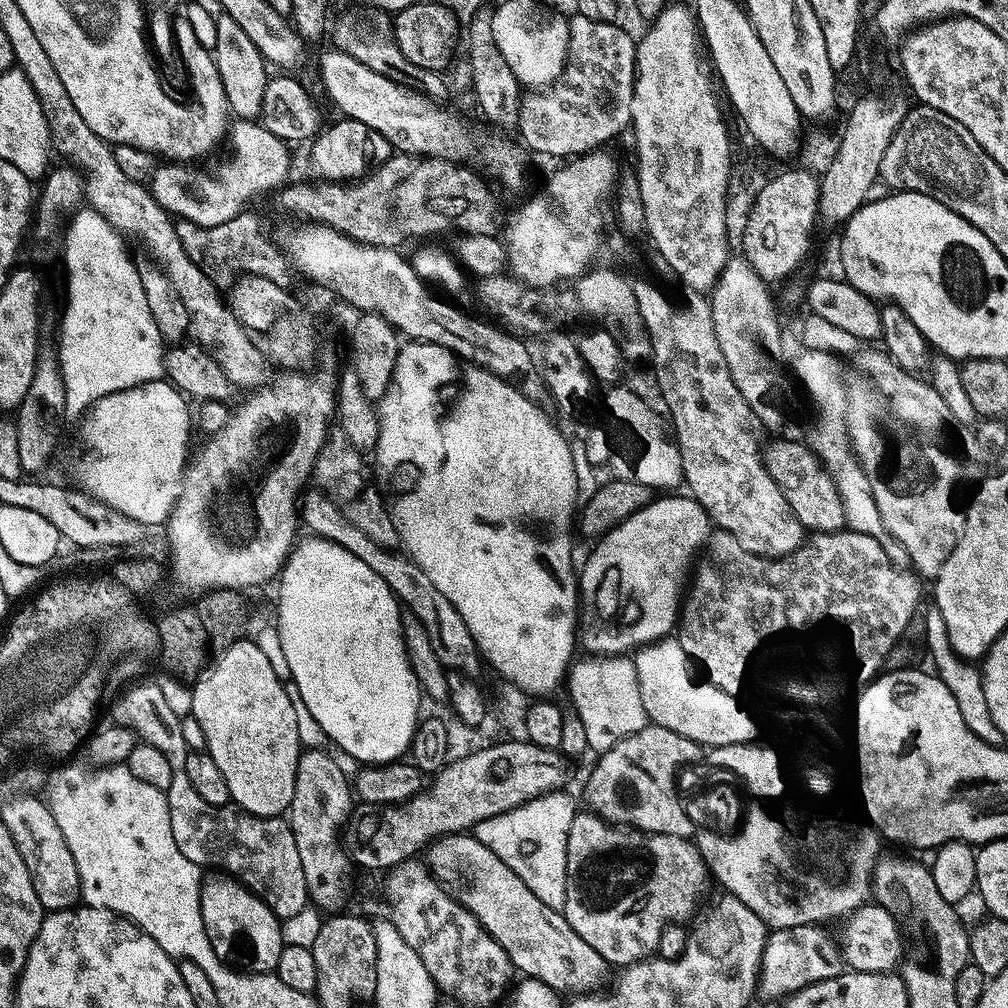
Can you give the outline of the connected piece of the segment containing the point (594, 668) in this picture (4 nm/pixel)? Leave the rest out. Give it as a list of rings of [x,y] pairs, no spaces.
[[[628,656],[584,658],[584,661],[575,663],[569,671],[566,688],[570,690],[577,710],[575,713],[586,729],[588,746],[593,753],[609,752],[618,742],[649,727],[637,666]]]

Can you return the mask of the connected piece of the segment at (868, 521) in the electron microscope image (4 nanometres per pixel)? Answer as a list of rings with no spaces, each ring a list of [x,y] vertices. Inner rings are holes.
[[[801,351],[796,360],[796,376],[802,387],[808,391],[812,404],[816,407],[816,429],[812,432],[810,447],[819,454],[819,458],[828,468],[828,473],[834,478],[838,490],[844,499],[844,509],[848,512],[847,527],[853,532],[861,532],[870,538],[880,540],[886,554],[892,559],[897,568],[904,570],[909,567],[910,561],[906,550],[896,539],[888,535],[886,526],[882,522],[882,514],[878,514],[878,502],[872,497],[870,478],[866,478],[866,470],[857,462],[852,450],[852,439],[848,433],[848,382],[844,376],[845,361],[834,354],[821,352]]]

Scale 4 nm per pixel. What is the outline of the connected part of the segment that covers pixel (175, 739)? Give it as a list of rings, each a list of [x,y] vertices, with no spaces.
[[[140,684],[132,688],[114,706],[112,710],[113,723],[120,728],[129,728],[135,734],[137,741],[154,746],[166,756],[174,772],[174,782],[170,782],[170,790],[166,793],[170,806],[170,826],[174,830],[174,842],[178,842],[178,850],[190,858],[202,870],[208,870],[211,864],[217,864],[217,869],[237,879],[248,887],[257,898],[264,900],[266,906],[279,920],[286,921],[302,914],[302,910],[310,907],[308,887],[306,886],[306,870],[302,870],[302,858],[298,854],[298,842],[294,842],[294,830],[287,819],[262,818],[252,816],[249,812],[242,812],[235,806],[215,808],[210,802],[196,799],[194,786],[190,786],[190,777],[184,769],[186,749],[184,739],[180,733],[181,713],[172,709],[168,696],[160,684]]]

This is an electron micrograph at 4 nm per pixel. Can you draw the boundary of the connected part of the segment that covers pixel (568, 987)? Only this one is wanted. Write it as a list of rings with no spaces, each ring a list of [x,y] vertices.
[[[463,834],[440,838],[427,849],[426,863],[448,895],[457,900],[470,914],[474,914],[474,918],[478,918],[480,925],[492,935],[494,942],[498,942],[498,946],[506,950],[517,973],[524,972],[520,974],[527,979],[540,980],[558,994],[572,992],[573,997],[599,993],[603,989],[600,987],[604,983],[609,983],[610,965],[606,958],[602,958],[602,954],[598,954],[594,946],[582,942],[582,938],[574,934],[570,922],[566,922],[563,911],[546,906],[546,902],[534,895],[530,886],[526,886],[526,882],[522,882],[522,878],[518,878],[518,874],[514,874],[514,870],[510,870],[510,866],[506,866],[506,862],[502,862],[502,858],[498,858],[481,840],[476,839],[475,835]]]

